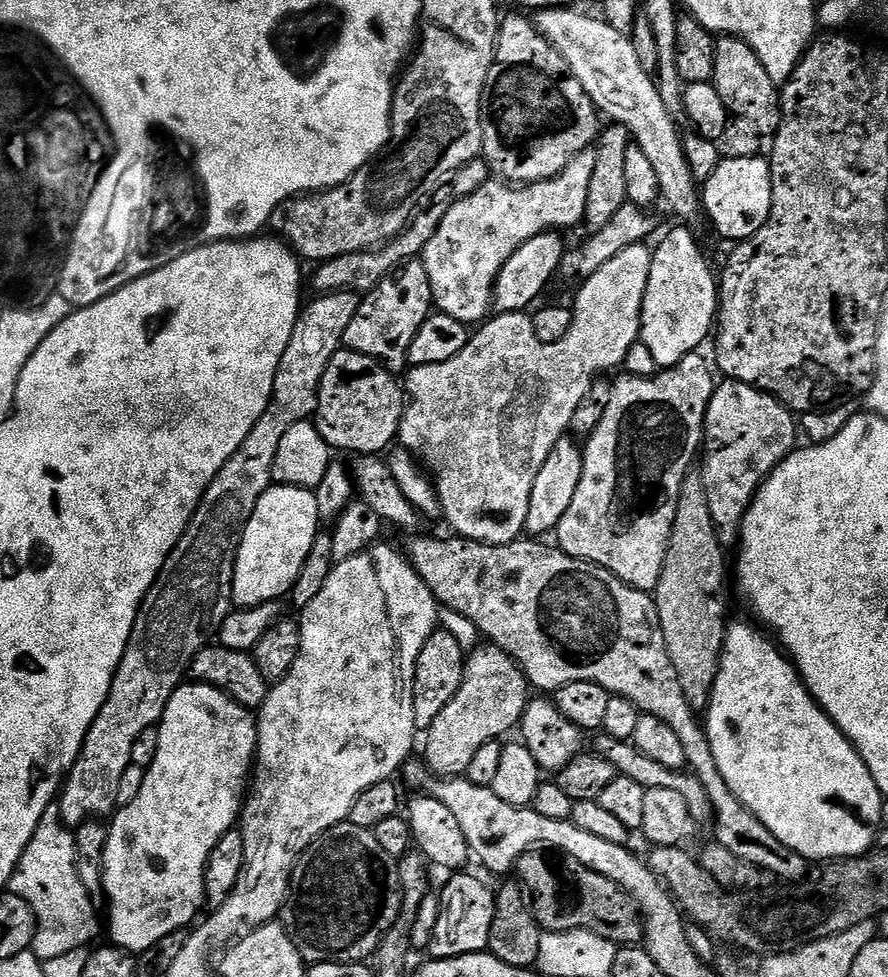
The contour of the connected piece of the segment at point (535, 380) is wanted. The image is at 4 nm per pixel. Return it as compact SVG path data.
M644 242L626 246L626 250L614 254L614 258L610 258L610 262L606 262L606 266L602 266L602 270L590 274L581 283L584 285L581 286L580 293L576 296L570 334L566 334L566 338L553 344L544 344L538 338L532 325L532 316L527 311L502 312L485 319L471 333L467 346L458 350L458 354L454 354L454 358L441 364L422 364L411 369L412 373L408 376L408 384L406 380L407 400L404 416L400 419L398 440L404 448L412 453L413 457L419 458L421 461L424 459L428 463L443 517L448 518L448 524L456 531L453 533L457 537L465 540L477 540L483 544L510 544L524 532L526 510L530 510L530 490L534 490L534 478L538 478L538 470L542 470L542 462L546 462L546 458L550 458L550 450L554 450L556 443L571 429L574 410L578 410L578 402L582 402L586 390L590 390L592 383L601 374L607 373L604 372L607 368L620 368L625 363L627 352L641 339L640 319L644 310L646 288L650 282L653 253L653 249L647 248L648 246Z

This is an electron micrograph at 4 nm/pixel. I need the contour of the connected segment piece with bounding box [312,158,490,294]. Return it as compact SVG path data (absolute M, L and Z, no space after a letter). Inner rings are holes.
M483 158L474 159L466 166L462 166L447 182L440 185L438 189L440 201L437 204L429 203L427 206L421 207L393 240L388 240L385 244L367 252L351 252L350 254L342 254L333 260L323 261L317 267L320 269L312 276L312 284L317 288L315 291L320 294L345 290L357 294L367 294L374 291L388 275L403 264L408 263L409 260L423 257L426 246L434 238L434 234L438 234L438 226L442 226L442 220L446 218L448 205L474 194L489 179L490 165Z

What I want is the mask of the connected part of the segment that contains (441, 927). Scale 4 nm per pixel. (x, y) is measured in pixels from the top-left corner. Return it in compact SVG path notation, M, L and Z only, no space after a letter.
M456 874L445 886L440 896L440 917L434 937L435 955L442 960L465 956L471 952L483 952L488 948L496 913L496 892L484 880L476 876Z

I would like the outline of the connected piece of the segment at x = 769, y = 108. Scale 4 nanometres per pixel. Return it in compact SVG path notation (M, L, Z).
M730 35L716 40L716 65L712 80L733 117L741 116L754 122L761 134L777 132L784 121L781 89L774 78L770 78L766 66L762 66L762 58L758 58L756 51L745 40Z

